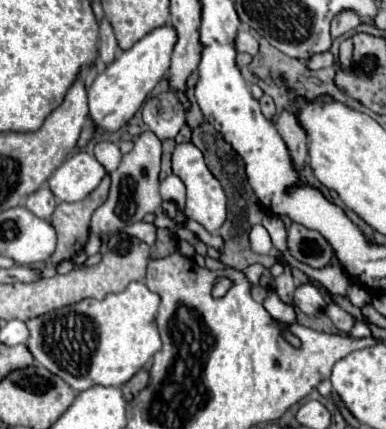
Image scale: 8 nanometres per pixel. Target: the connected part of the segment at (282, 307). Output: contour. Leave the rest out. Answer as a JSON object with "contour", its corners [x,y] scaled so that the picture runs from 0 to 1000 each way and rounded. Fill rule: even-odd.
{"contour":[[[710,676],[694,681],[694,695],[684,699],[684,718],[689,718],[689,723],[705,732],[705,741],[720,746],[720,751],[756,755],[756,751],[767,746],[767,737],[762,737],[762,718],[746,713],[746,709],[736,709],[736,704],[720,695],[720,685],[715,685]]]}

